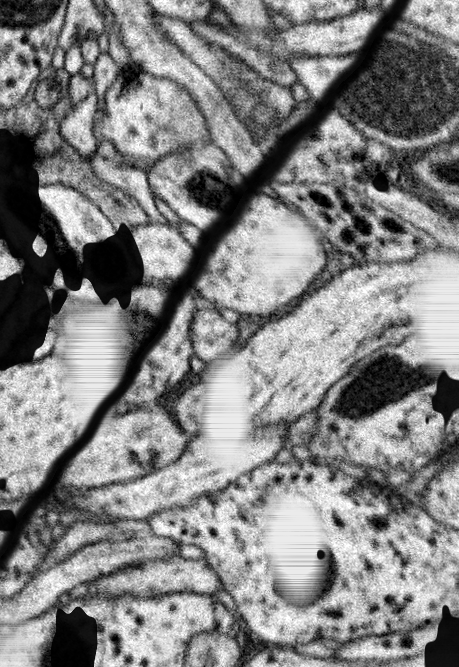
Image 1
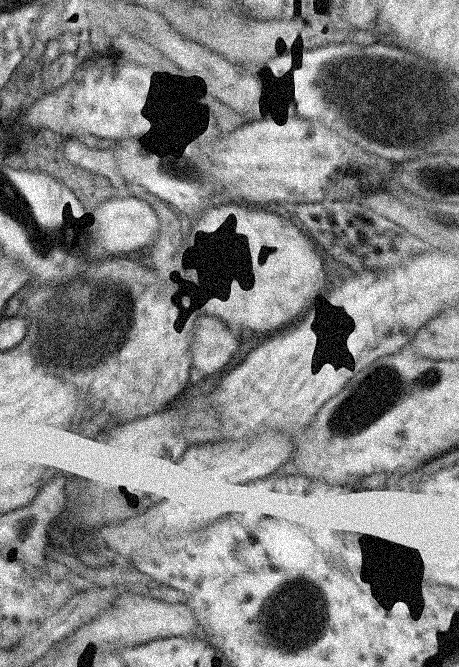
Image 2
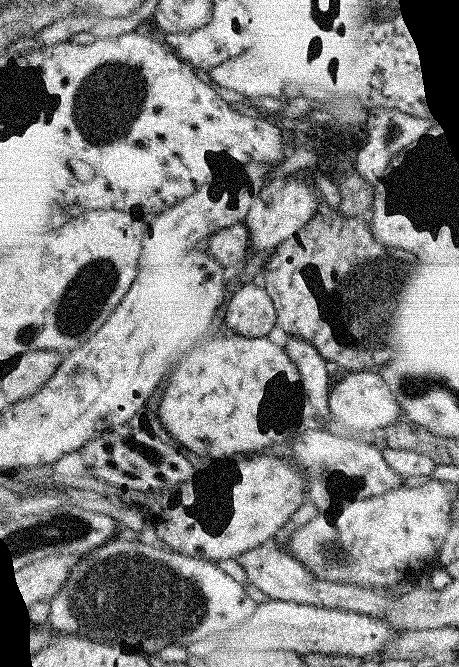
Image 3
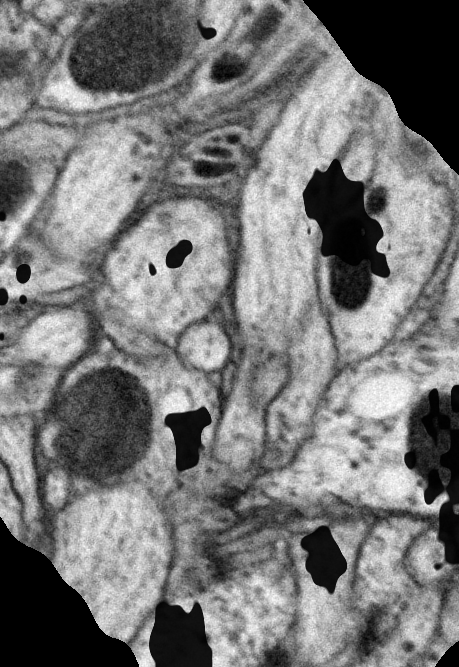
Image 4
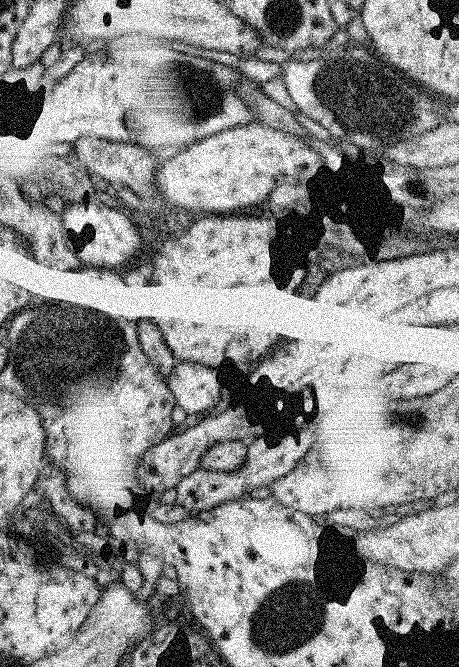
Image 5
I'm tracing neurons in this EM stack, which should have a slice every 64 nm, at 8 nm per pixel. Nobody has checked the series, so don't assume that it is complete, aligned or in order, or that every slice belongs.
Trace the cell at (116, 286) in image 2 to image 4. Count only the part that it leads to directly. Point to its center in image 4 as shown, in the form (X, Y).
(117, 418)

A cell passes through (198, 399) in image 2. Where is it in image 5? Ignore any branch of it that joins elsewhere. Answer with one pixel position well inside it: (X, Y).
(227, 456)

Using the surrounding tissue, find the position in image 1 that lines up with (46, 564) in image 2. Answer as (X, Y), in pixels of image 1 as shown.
(50, 517)

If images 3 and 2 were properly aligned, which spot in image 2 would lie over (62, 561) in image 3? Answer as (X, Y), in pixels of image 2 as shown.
(447, 150)

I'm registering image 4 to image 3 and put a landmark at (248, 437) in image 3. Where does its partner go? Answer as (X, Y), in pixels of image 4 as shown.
(137, 238)

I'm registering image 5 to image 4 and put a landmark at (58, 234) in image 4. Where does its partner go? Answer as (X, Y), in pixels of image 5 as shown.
(188, 168)

